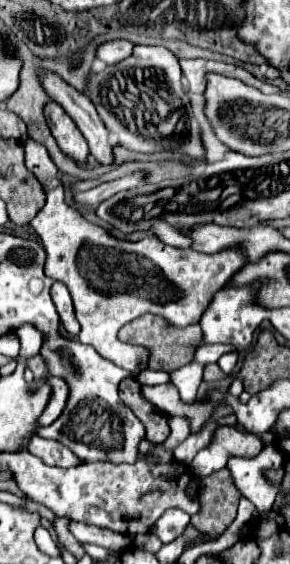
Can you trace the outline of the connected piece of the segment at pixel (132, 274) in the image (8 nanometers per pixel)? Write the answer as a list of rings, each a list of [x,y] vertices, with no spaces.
[[[28,138],[24,142],[24,160],[26,168],[34,172],[46,188],[46,204],[30,224],[42,238],[46,250],[46,276],[66,284],[74,300],[76,318],[80,322],[78,340],[94,346],[102,358],[128,370],[132,378],[138,378],[138,374],[148,368],[150,352],[120,342],[116,336],[118,330],[142,314],[162,316],[176,328],[198,324],[214,292],[246,264],[244,254],[238,248],[218,254],[198,254],[194,250],[168,246],[156,236],[138,242],[116,240],[108,236],[104,228],[84,220],[74,206],[66,204],[58,170],[42,144]]]

